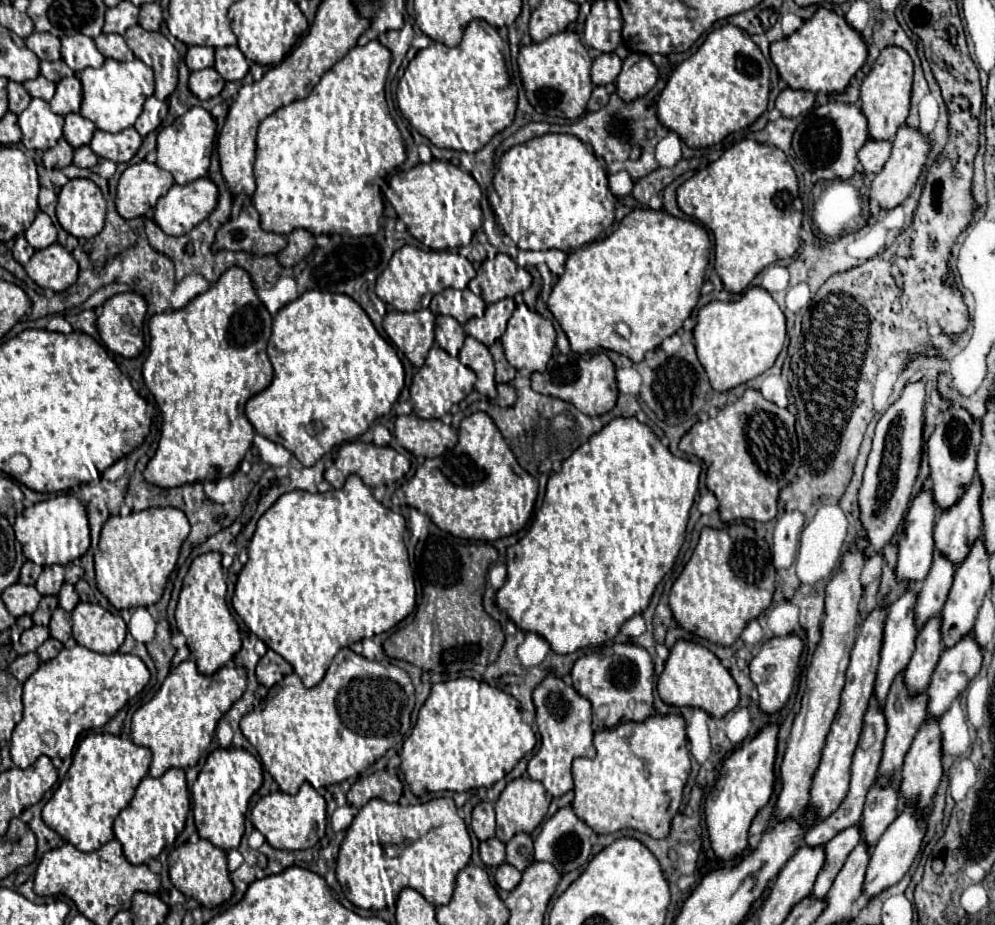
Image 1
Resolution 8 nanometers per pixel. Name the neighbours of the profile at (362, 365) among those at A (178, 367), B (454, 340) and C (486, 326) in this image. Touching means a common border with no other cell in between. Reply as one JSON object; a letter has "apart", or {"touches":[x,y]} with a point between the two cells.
{"A":{"touches":[268,384]},"B":"apart","C":"apart"}

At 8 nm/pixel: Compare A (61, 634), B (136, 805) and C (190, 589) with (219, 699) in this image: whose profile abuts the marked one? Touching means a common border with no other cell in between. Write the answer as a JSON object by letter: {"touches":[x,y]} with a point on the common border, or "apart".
{"A":"apart","B":{"touches":[165,771]},"C":{"touches":[205,673]}}

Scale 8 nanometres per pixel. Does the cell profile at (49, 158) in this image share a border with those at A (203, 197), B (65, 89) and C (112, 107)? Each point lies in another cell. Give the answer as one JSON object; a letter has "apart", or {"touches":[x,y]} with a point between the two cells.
{"A":"apart","B":"apart","C":"apart"}

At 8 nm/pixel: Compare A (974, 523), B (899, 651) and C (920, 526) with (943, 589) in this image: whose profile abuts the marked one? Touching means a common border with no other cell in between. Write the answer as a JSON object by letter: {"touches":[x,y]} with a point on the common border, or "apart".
{"A":{"touches":[946,559]},"B":{"touches":[913,612]},"C":{"touches":[930,568]}}

